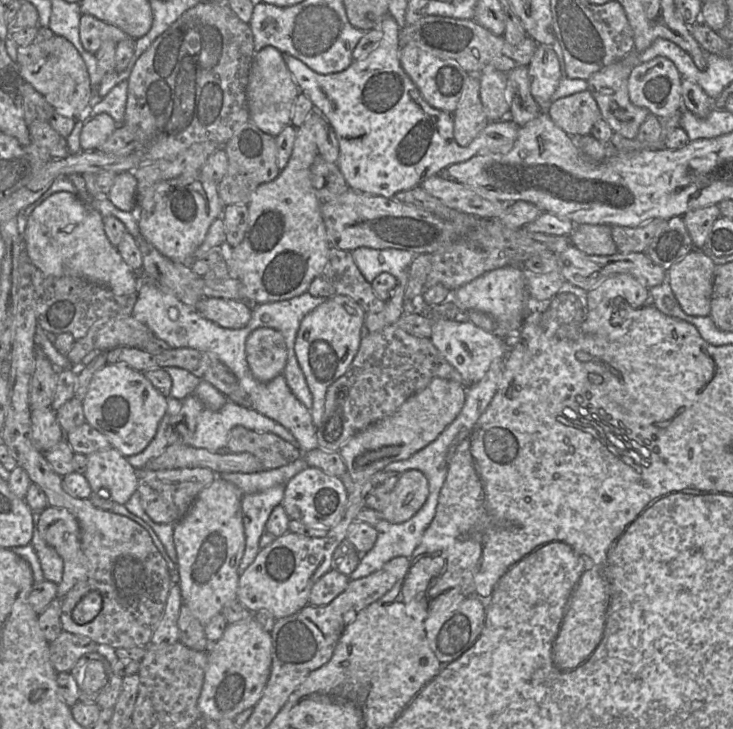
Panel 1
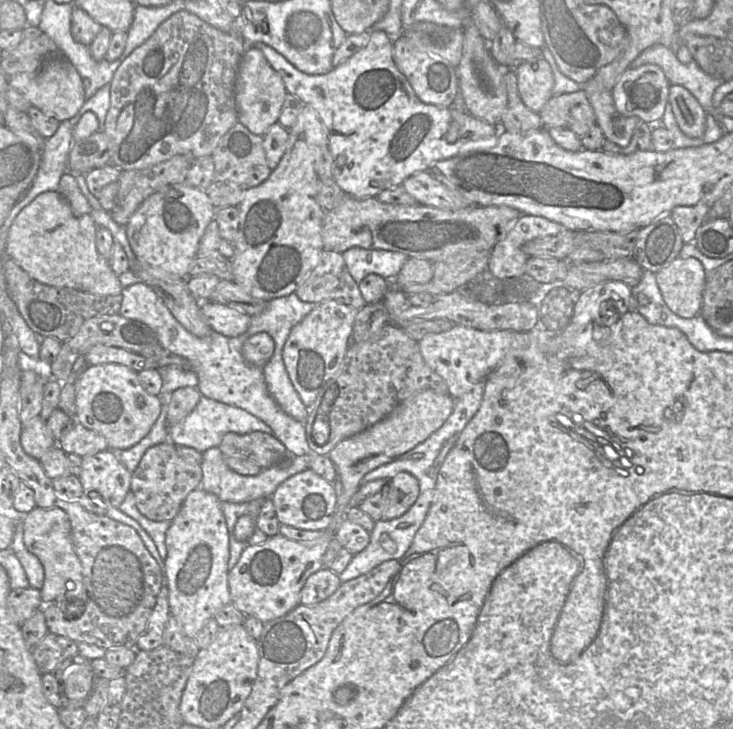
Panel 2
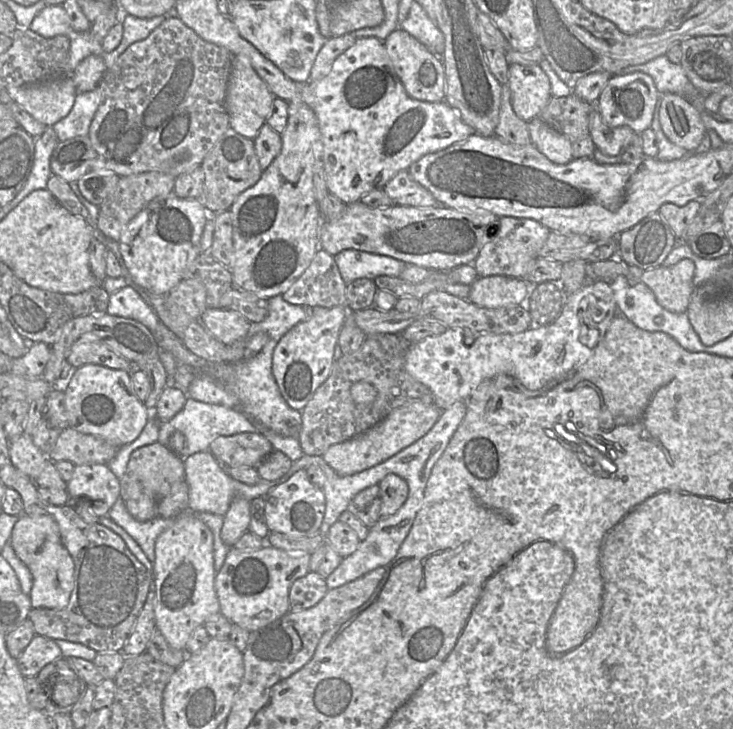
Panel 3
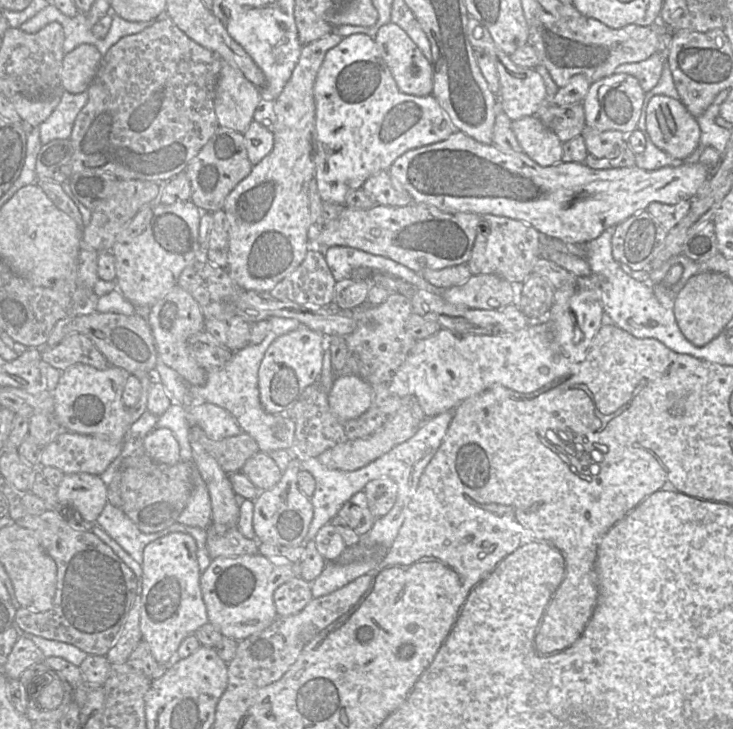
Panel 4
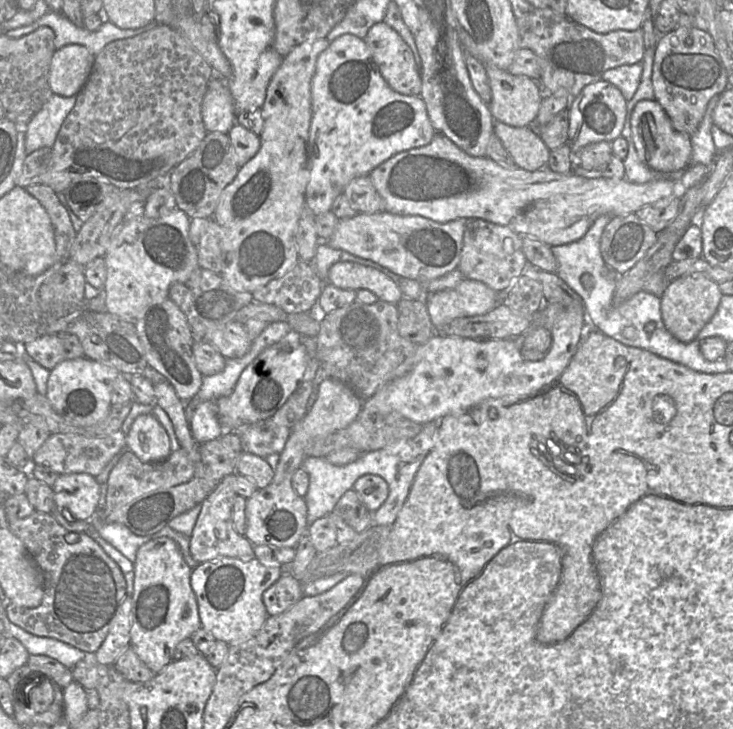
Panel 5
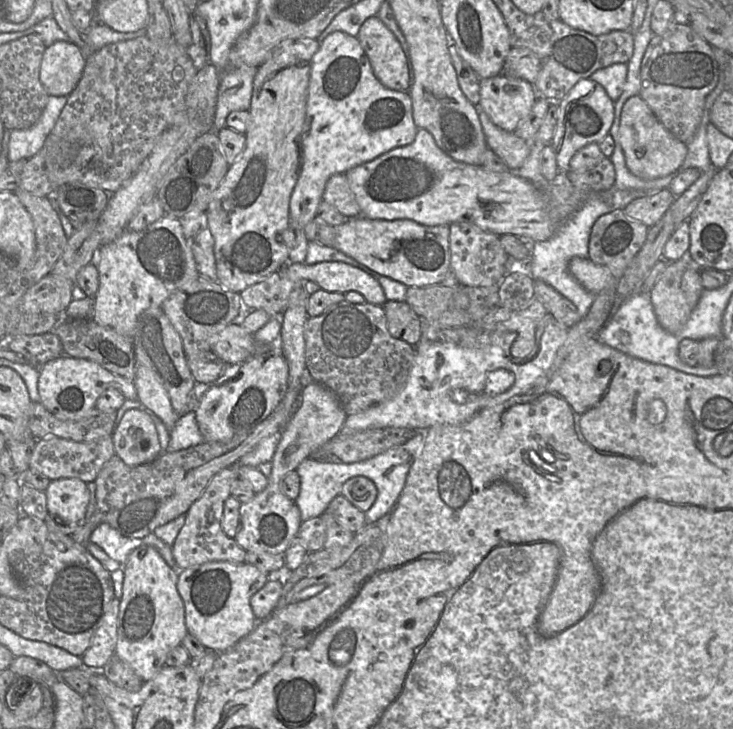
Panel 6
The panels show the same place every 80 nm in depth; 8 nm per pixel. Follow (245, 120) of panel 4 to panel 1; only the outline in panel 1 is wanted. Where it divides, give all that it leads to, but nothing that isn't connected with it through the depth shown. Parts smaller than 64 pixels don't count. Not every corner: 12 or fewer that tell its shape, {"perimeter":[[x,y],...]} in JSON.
{"perimeter":[[280,50],[255,53],[250,122],[277,136],[300,93]]}

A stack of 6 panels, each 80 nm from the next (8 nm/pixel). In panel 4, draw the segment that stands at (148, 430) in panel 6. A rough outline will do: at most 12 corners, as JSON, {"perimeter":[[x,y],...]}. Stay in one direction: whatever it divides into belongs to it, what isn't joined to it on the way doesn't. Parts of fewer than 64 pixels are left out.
{"perimeter":[[167,428],[147,434],[143,450],[157,464],[181,460],[179,443]]}

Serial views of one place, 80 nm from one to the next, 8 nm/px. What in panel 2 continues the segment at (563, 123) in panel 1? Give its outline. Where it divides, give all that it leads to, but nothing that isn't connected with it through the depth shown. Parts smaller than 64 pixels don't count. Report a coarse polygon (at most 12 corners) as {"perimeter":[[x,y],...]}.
{"perimeter":[[584,90],[552,95],[545,127],[580,137],[596,122]]}

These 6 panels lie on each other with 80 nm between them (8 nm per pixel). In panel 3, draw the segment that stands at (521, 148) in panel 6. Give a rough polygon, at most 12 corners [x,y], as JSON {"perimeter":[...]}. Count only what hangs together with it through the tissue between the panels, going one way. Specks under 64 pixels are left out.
{"perimeter":[[539,117],[530,143],[550,161],[573,159],[572,141]]}

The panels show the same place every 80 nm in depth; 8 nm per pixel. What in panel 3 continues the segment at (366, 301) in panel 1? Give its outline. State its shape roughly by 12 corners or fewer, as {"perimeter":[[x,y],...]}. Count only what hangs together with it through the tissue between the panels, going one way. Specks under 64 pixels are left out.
{"perimeter":[[319,249],[281,296],[310,308],[344,306],[334,256]]}

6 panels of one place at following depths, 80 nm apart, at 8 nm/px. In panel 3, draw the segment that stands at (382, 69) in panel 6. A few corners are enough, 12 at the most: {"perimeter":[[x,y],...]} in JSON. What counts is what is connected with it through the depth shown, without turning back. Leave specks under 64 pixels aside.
{"perimeter":[[399,27],[383,43],[411,98],[444,101],[439,56]]}

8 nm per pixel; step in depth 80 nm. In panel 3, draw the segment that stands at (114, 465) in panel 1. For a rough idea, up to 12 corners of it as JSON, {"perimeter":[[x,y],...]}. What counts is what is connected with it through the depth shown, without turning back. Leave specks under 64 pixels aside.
{"perimeter":[[108,464],[79,465],[66,483],[74,501],[104,516],[120,497]]}

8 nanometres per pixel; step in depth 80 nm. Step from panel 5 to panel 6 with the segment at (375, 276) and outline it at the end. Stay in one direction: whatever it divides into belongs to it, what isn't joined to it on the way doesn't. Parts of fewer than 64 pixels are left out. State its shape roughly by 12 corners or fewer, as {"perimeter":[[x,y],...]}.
{"perimeter":[[343,262],[288,263],[277,274],[387,302],[378,280]]}

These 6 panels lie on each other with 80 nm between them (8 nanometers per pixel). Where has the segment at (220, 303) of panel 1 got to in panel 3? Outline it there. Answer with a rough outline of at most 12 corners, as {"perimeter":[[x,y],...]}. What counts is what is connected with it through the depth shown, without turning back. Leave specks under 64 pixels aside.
{"perimeter":[[206,308],[201,321],[225,346],[244,339],[251,323],[240,313]]}

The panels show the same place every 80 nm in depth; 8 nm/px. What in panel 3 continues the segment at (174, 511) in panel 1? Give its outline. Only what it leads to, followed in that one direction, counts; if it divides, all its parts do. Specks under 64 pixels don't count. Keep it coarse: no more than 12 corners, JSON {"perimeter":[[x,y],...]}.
{"perimeter":[[158,442],[135,450],[120,497],[137,520],[185,481],[184,457]]}

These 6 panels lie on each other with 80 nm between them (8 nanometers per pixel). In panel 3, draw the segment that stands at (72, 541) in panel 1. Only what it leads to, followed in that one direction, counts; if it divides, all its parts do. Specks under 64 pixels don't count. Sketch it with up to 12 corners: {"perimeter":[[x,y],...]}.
{"perimeter":[[22,514],[9,542],[33,608],[63,608],[74,561],[48,514]]}

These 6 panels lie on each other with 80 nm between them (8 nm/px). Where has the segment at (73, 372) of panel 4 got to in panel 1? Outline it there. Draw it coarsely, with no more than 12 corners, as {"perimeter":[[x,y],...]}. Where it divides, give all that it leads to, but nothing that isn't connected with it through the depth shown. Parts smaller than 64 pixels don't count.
{"perimeter":[[124,363],[94,373],[85,422],[125,457],[142,452],[167,397]]}

